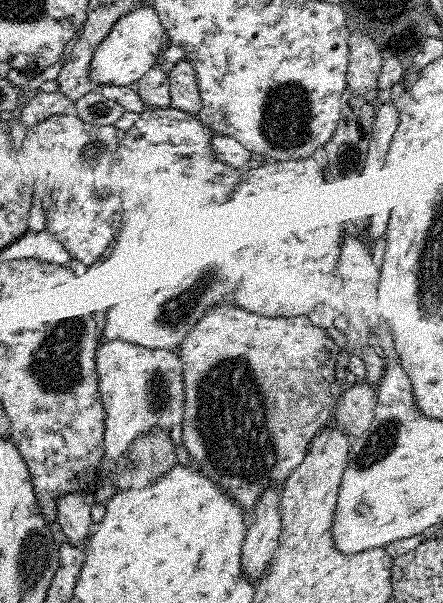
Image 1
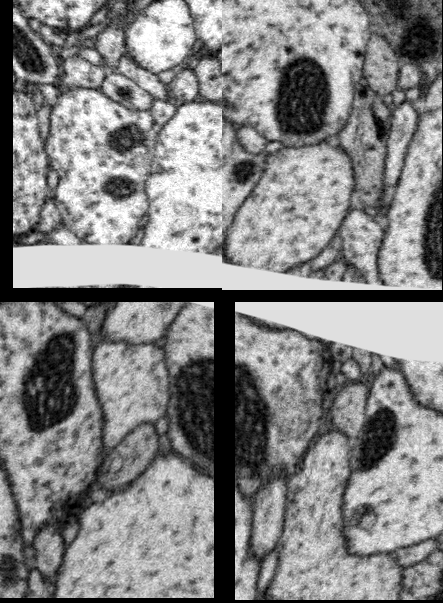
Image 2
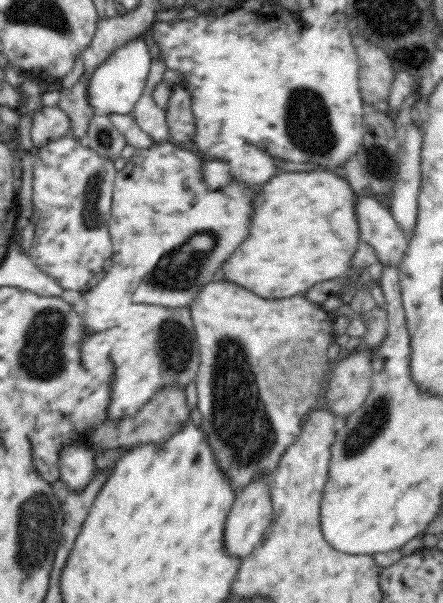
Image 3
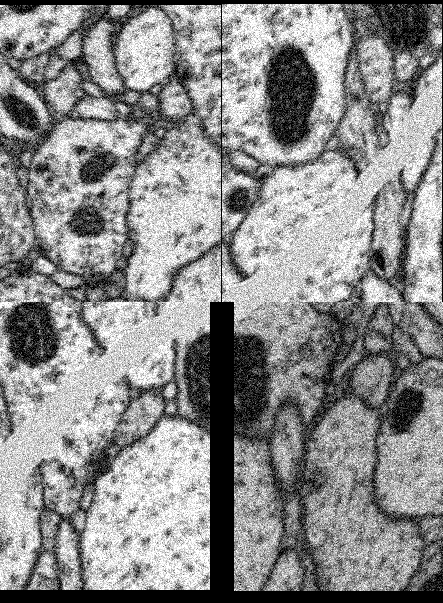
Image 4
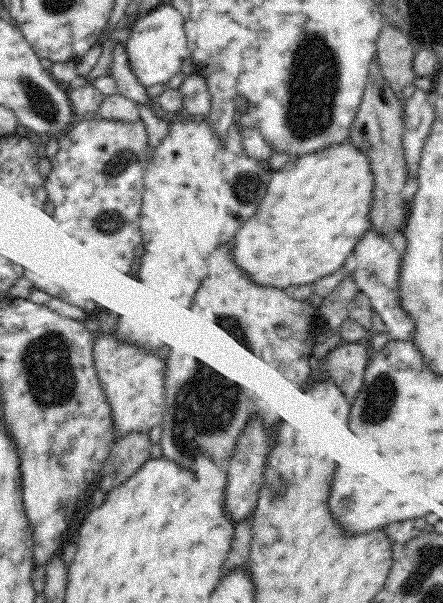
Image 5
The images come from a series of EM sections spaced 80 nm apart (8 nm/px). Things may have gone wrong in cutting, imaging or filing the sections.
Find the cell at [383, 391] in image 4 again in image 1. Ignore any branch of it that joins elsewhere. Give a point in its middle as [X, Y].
[356, 409]

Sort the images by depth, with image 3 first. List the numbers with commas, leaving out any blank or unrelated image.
3, 1, 2, 5, 4

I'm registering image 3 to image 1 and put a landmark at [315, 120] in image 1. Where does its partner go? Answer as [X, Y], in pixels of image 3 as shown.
[337, 123]

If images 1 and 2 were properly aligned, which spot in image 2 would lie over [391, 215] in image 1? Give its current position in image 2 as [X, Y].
[398, 180]

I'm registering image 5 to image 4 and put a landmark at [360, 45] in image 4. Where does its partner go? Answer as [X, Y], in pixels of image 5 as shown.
[383, 34]

